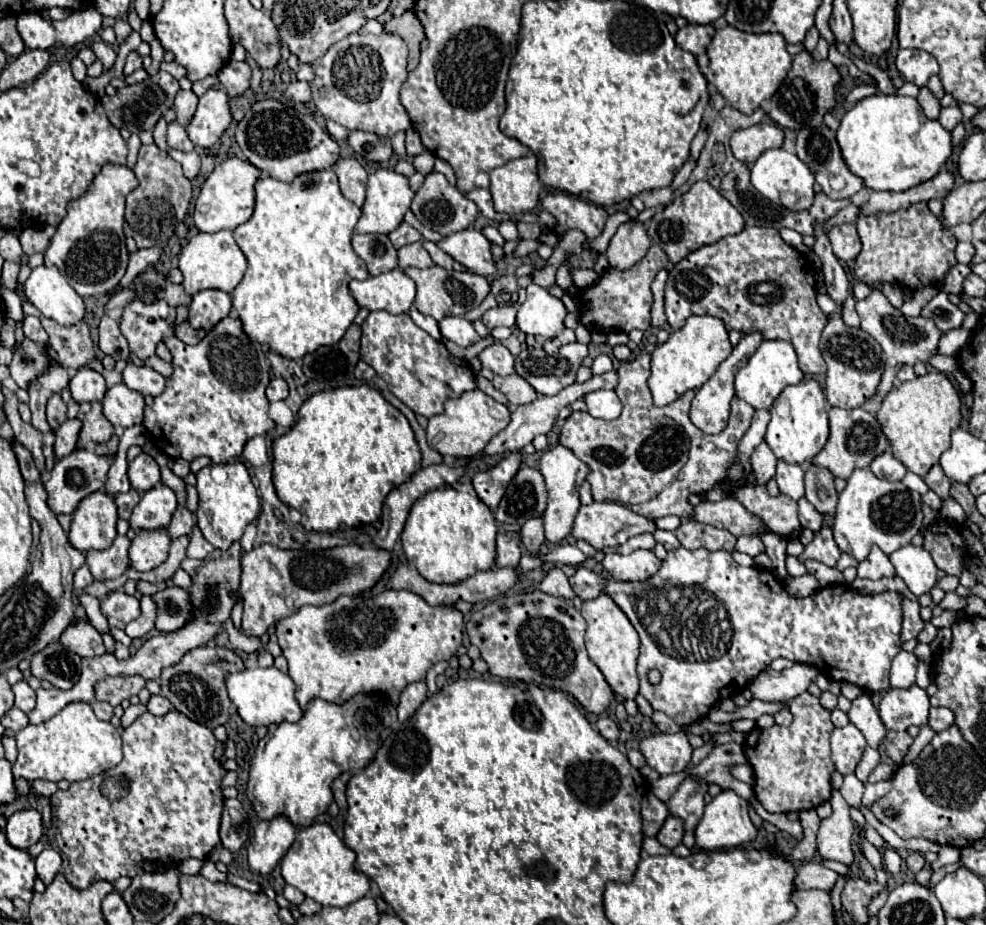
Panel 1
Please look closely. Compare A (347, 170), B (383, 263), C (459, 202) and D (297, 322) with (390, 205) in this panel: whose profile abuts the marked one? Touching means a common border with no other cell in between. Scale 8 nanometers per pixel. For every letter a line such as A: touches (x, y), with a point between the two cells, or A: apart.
A: touches (365, 189)
B: touches (371, 232)
C: touches (411, 201)
D: touches (358, 219)

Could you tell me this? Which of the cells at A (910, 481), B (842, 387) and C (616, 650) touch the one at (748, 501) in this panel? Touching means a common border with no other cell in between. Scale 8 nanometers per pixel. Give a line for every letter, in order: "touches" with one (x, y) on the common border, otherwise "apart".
A: apart
B: apart
C: apart

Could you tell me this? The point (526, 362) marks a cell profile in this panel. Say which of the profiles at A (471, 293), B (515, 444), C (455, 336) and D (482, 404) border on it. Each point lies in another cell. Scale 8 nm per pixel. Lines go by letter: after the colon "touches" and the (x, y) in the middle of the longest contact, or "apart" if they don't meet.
A: apart
B: touches (558, 392)
C: apart
D: apart

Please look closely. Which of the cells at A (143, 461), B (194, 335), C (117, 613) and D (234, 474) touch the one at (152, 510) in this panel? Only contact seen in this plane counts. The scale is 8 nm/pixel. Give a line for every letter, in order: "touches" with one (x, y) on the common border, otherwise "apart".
A: touches (151, 487)
B: apart
C: apart
D: apart

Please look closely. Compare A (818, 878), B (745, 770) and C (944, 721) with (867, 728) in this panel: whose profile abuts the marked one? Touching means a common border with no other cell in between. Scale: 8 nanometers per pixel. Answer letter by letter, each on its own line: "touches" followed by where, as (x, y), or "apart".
A: apart
B: apart
C: apart

